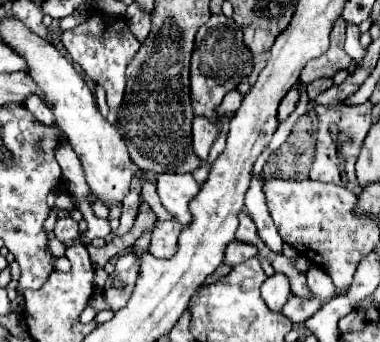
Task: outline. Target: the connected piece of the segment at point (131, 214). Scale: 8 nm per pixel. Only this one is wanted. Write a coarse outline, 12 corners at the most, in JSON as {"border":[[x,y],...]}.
{"border":[[132,178],[130,194],[122,202],[120,226],[112,232],[130,232],[140,208],[140,180]]}

